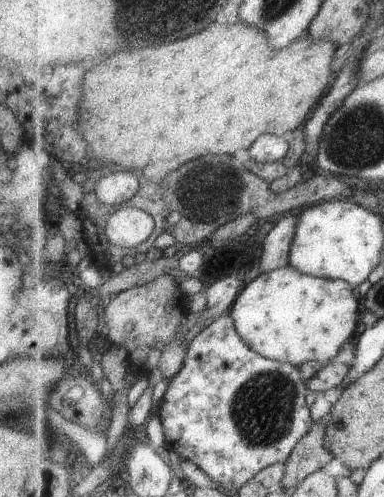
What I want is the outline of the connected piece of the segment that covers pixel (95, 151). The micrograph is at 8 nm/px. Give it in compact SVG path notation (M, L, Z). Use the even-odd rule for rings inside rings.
M217 23L205 31L201 31L199 35L193 35L185 41L177 41L177 43L169 43L169 45L161 45L161 47L147 47L147 49L135 49L129 55L127 51L117 51L115 55L111 55L109 59L105 59L103 63L95 65L87 77L82 81L83 98L80 99L80 112L78 113L79 134L81 134L90 149L90 154L94 155L97 164L117 164L127 170L135 171L151 181L160 182L173 172L179 169L183 163L187 163L189 159L197 159L203 157L207 153L221 153L221 155L233 155L239 149L249 149L259 137L263 134L275 134L283 136L292 132L297 127L301 127L307 121L311 109L319 103L320 99L325 95L324 87L329 85L329 77L331 77L331 64L333 61L333 53L336 53L338 46L330 41L316 42L310 35L301 37L301 41L294 41L288 48L281 51L273 51L267 43L267 35L261 33L259 29L253 27L243 27L243 23L231 25L227 29L225 23Z

